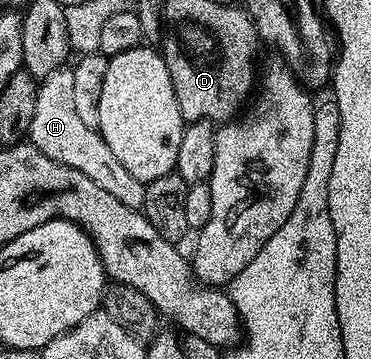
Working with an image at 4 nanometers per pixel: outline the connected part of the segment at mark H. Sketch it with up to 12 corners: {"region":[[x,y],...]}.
{"region":[[72,68],[41,78],[28,134],[129,209],[145,184],[74,106]]}

